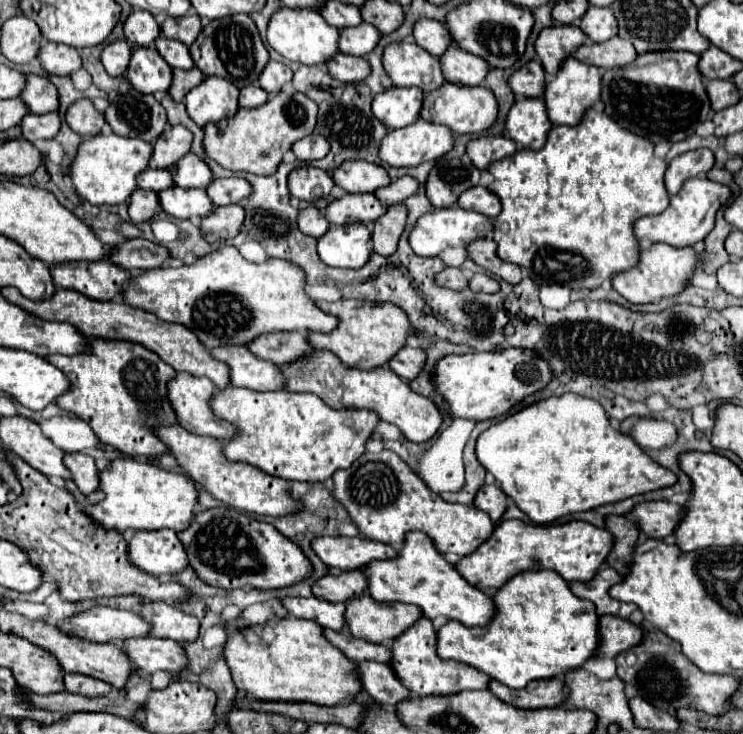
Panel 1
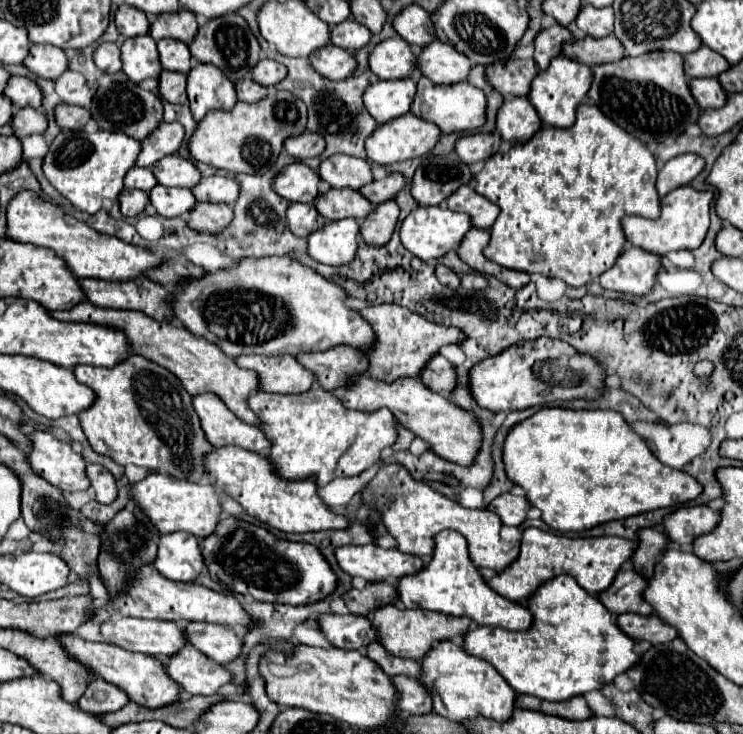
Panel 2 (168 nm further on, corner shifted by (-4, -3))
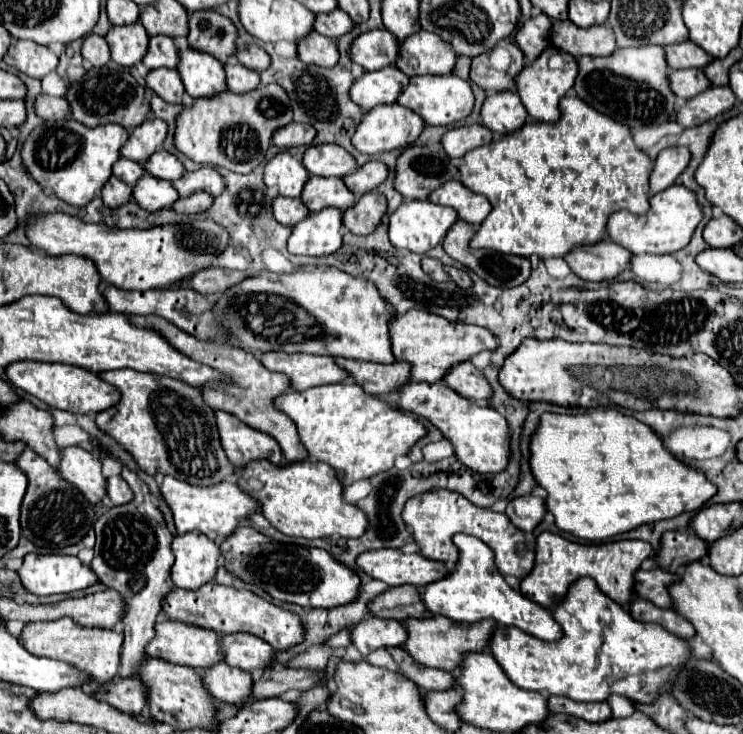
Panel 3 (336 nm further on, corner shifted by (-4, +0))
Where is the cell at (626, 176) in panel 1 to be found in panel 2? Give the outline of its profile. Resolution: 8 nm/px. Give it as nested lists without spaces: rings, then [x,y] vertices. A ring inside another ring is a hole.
[[[583,102],[577,108],[577,120],[571,128],[553,128],[553,126],[543,126],[541,130],[537,130],[537,134],[525,142],[525,144],[517,144],[513,146],[509,152],[497,152],[493,156],[489,156],[485,160],[485,166],[479,174],[473,176],[475,184],[475,192],[479,192],[481,196],[489,198],[493,204],[497,204],[501,208],[499,218],[495,220],[493,228],[491,228],[491,240],[489,246],[483,250],[485,258],[497,262],[499,266],[511,268],[511,270],[523,270],[527,274],[543,274],[547,278],[561,278],[563,282],[567,282],[569,286],[585,286],[591,280],[597,280],[605,270],[609,270],[617,256],[623,252],[623,244],[625,244],[625,236],[621,230],[621,218],[623,216],[645,216],[645,218],[659,218],[661,214],[661,204],[659,204],[659,196],[655,190],[655,180],[657,180],[657,166],[655,166],[655,158],[653,154],[647,150],[647,146],[633,138],[631,134],[627,134],[625,130],[621,130],[621,126],[617,126],[613,120],[605,118],[605,114],[601,114],[601,110],[597,110],[597,106]]]

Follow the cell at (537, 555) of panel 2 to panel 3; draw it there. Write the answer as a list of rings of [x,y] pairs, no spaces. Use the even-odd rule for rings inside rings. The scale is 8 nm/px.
[[[541,533],[535,543],[535,565],[527,577],[521,579],[519,591],[527,595],[531,601],[539,603],[545,609],[557,605],[567,587],[577,577],[591,577],[595,579],[597,587],[617,603],[629,603],[633,597],[633,573],[639,569],[641,561],[653,553],[651,545],[645,541],[613,541],[601,545],[583,545],[567,541],[555,533]]]

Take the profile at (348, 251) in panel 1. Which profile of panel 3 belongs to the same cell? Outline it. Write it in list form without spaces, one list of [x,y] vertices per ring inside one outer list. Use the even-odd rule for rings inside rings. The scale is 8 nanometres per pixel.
[[[323,209],[311,213],[293,227],[289,237],[289,253],[325,257],[343,245],[343,213],[339,209]]]

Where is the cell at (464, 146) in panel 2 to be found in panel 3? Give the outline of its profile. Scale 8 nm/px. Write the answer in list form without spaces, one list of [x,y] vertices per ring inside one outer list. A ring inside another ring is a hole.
[[[485,125],[455,127],[455,129],[449,129],[441,139],[443,149],[451,159],[461,159],[461,155],[469,153],[471,149],[487,145],[491,141],[493,141],[493,131],[487,129]]]

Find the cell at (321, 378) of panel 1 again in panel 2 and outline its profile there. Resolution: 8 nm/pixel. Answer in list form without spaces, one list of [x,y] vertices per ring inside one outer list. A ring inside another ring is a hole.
[[[361,376],[361,378],[355,378],[355,382],[351,382],[351,386],[341,392],[341,400],[347,408],[353,408],[353,410],[389,408],[399,424],[403,424],[415,436],[429,442],[431,450],[449,462],[471,466],[479,454],[479,448],[481,448],[479,418],[473,412],[463,410],[461,406],[449,402],[449,398],[429,390],[419,378],[399,378],[387,384],[371,376]]]

